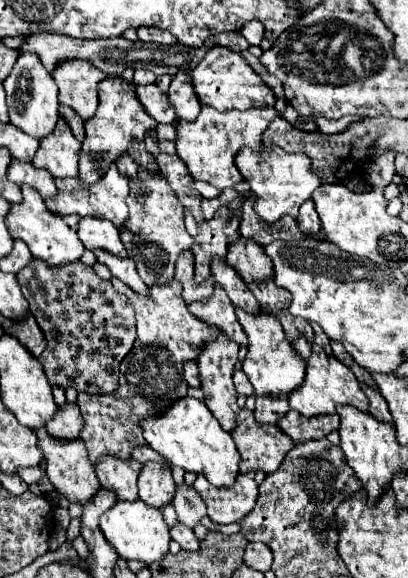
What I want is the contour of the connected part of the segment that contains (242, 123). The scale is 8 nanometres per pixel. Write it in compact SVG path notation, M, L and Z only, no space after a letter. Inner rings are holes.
M203 106L195 122L177 122L179 142L177 154L185 162L189 174L195 180L209 182L217 190L233 188L243 182L241 172L235 166L235 156L241 148L251 148L253 152L263 150L262 134L267 130L273 118L281 116L275 108L253 108L247 112L217 112L209 106Z

